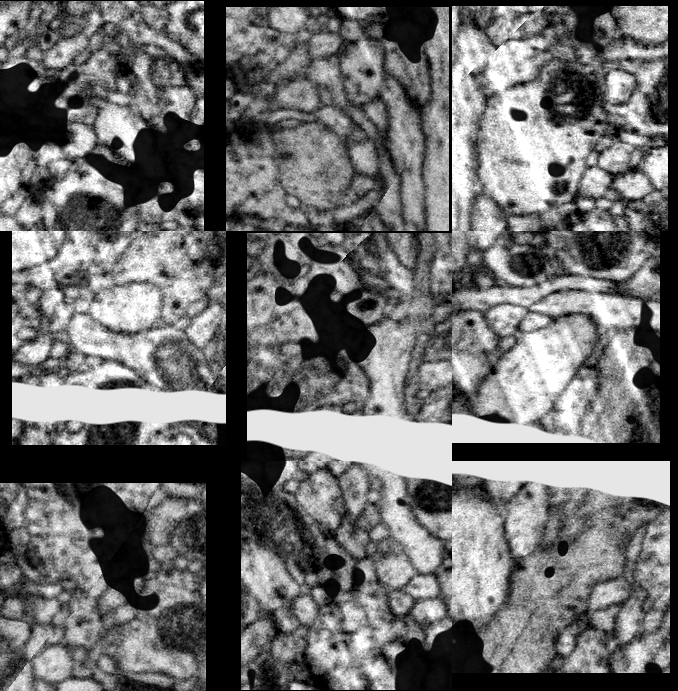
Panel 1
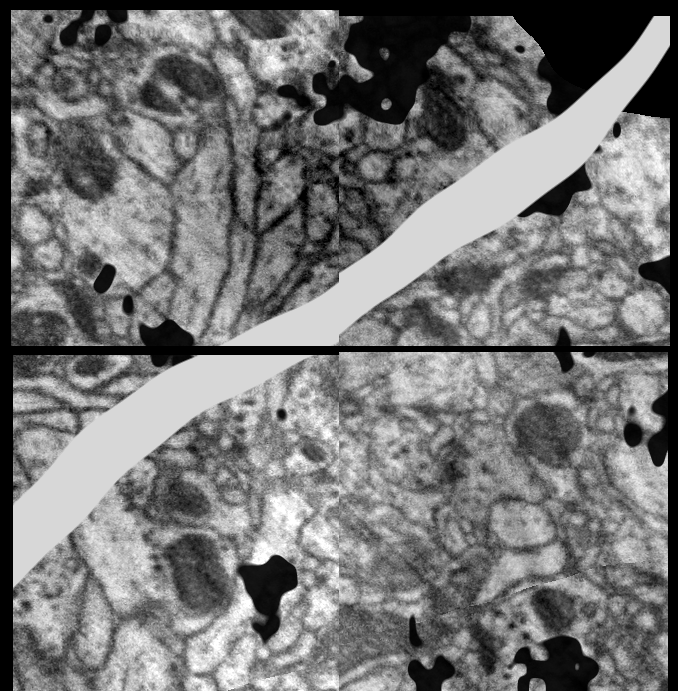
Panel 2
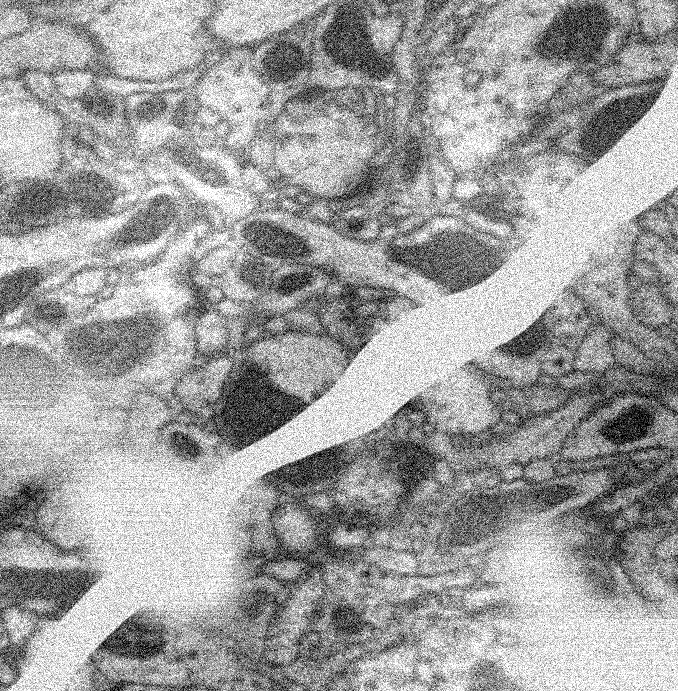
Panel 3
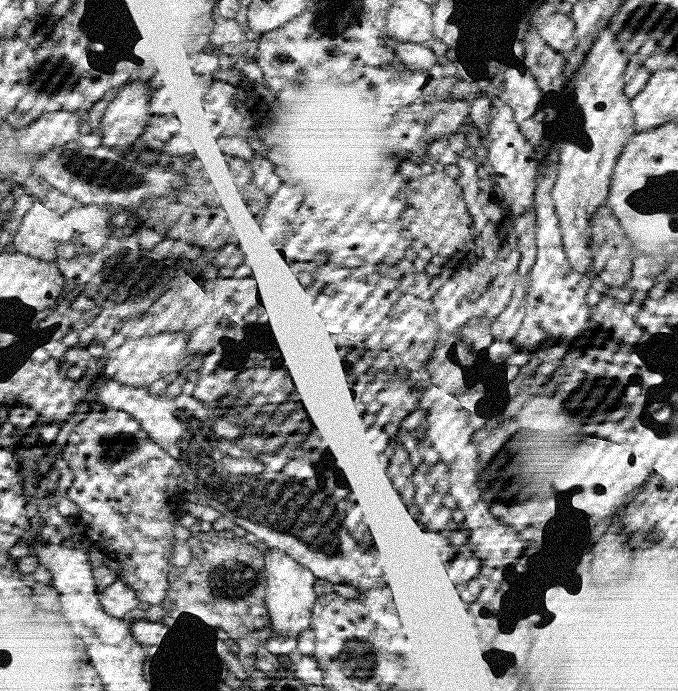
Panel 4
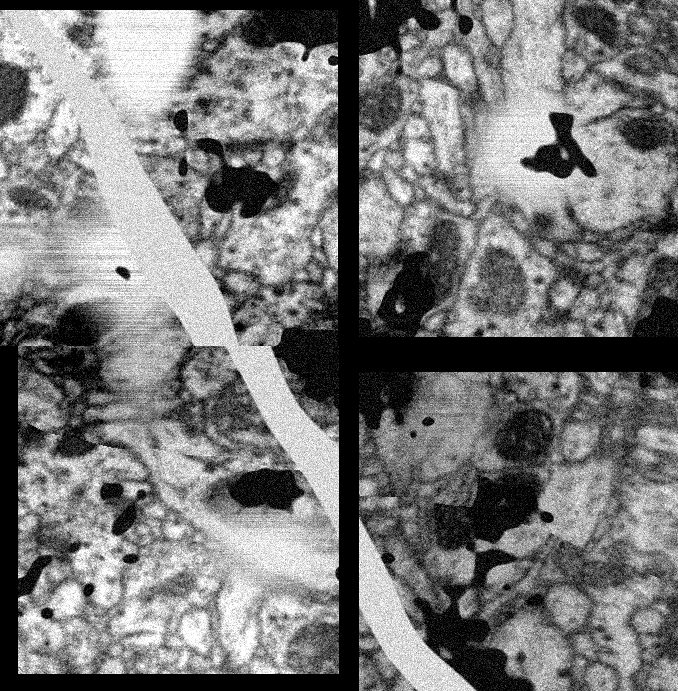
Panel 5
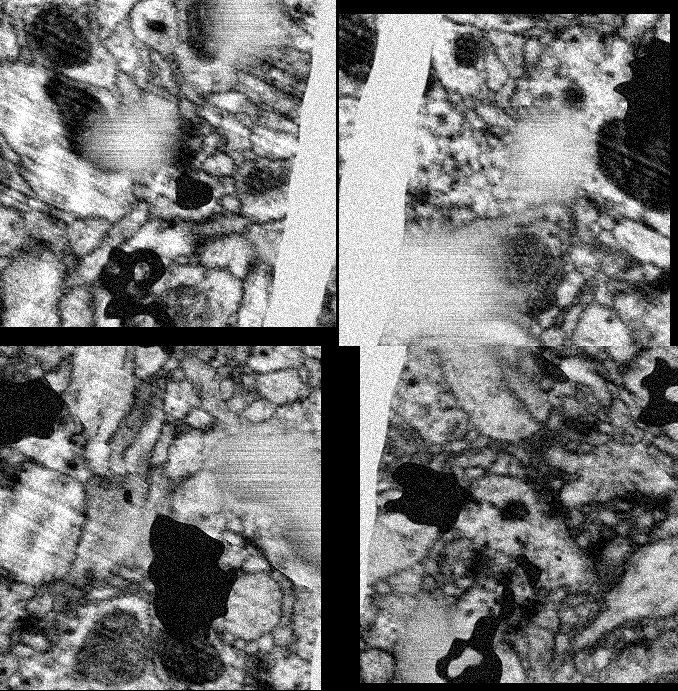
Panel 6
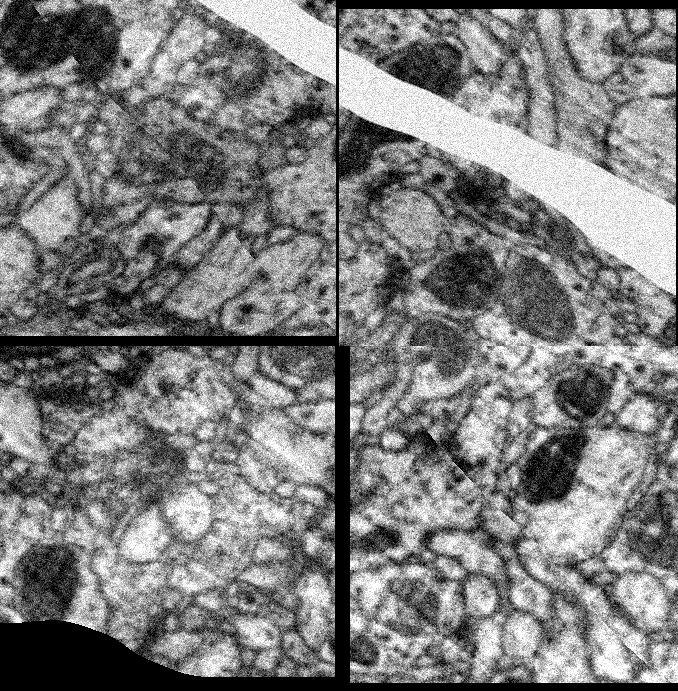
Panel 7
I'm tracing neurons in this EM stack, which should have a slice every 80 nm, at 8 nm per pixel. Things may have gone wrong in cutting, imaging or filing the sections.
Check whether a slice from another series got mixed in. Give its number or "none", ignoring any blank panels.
3

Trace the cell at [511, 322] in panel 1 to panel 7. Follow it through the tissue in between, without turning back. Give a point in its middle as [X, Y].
[638, 417]

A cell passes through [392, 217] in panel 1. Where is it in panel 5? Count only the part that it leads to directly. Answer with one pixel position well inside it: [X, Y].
[440, 104]

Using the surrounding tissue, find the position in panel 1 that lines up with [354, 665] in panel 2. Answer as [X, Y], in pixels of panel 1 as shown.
[284, 558]

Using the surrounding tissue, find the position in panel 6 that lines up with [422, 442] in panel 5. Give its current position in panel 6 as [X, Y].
[177, 72]

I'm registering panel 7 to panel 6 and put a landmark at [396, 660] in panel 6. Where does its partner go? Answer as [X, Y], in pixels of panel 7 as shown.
[256, 556]

